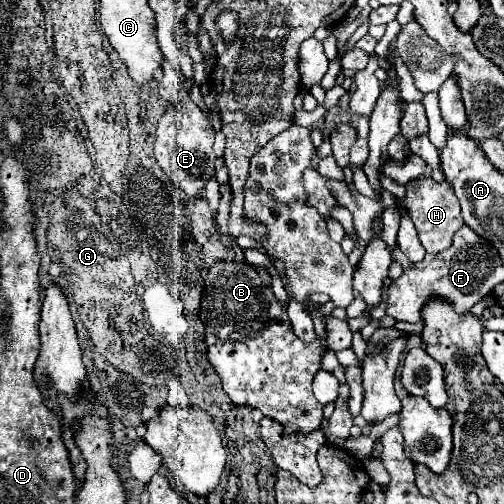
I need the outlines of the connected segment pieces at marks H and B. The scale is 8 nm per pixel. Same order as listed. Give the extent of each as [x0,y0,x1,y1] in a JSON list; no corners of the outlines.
[[404,178,464,254],[198,260,326,432]]

